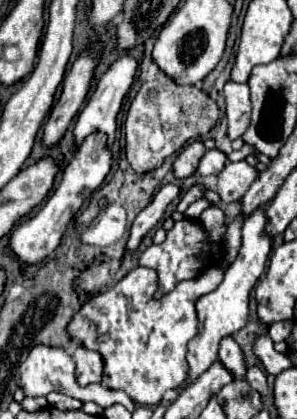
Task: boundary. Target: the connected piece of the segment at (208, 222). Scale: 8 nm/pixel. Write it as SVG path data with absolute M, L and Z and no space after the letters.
M211 203L199 217L199 221L203 221L203 229L207 233L207 241L219 245L223 241L225 235L225 213L217 203Z

